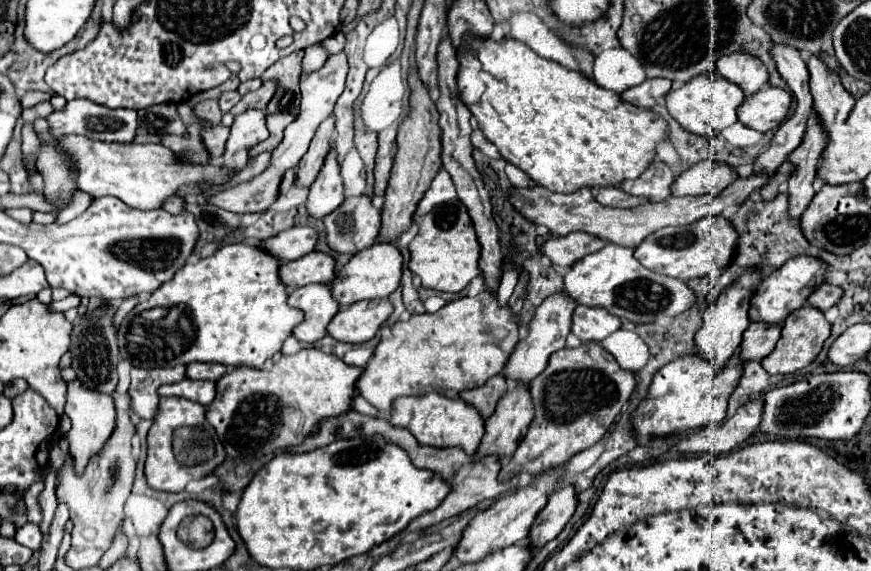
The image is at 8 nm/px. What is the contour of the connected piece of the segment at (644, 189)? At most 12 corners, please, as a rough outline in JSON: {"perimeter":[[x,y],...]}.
{"perimeter":[[654,159],[638,179],[620,187],[650,201],[670,197],[672,169]]}

